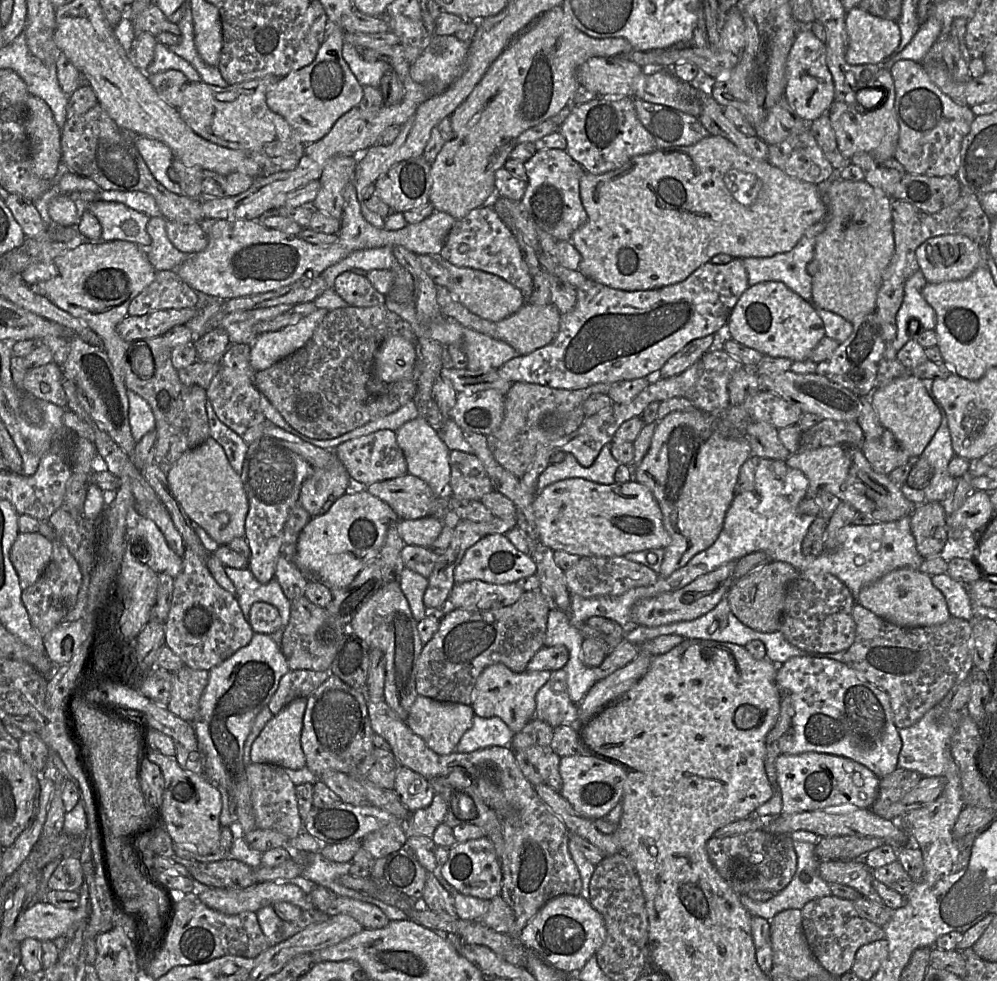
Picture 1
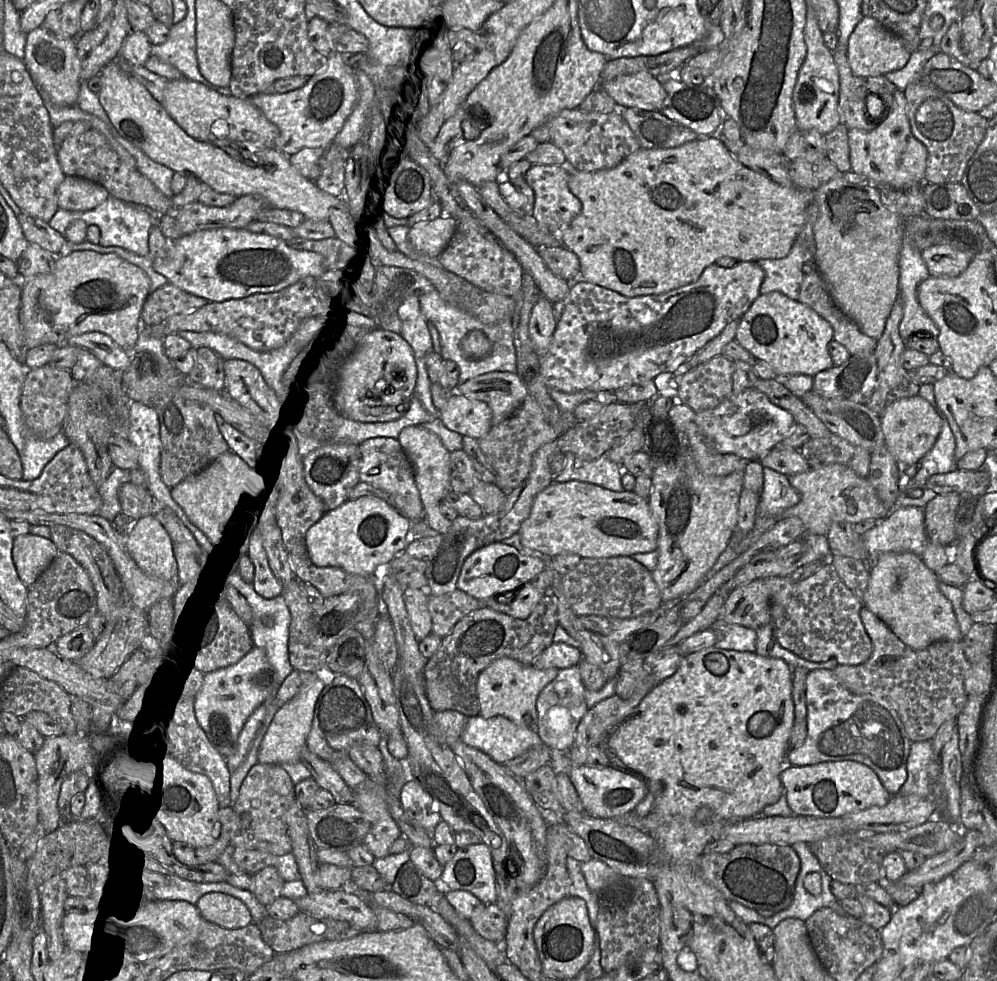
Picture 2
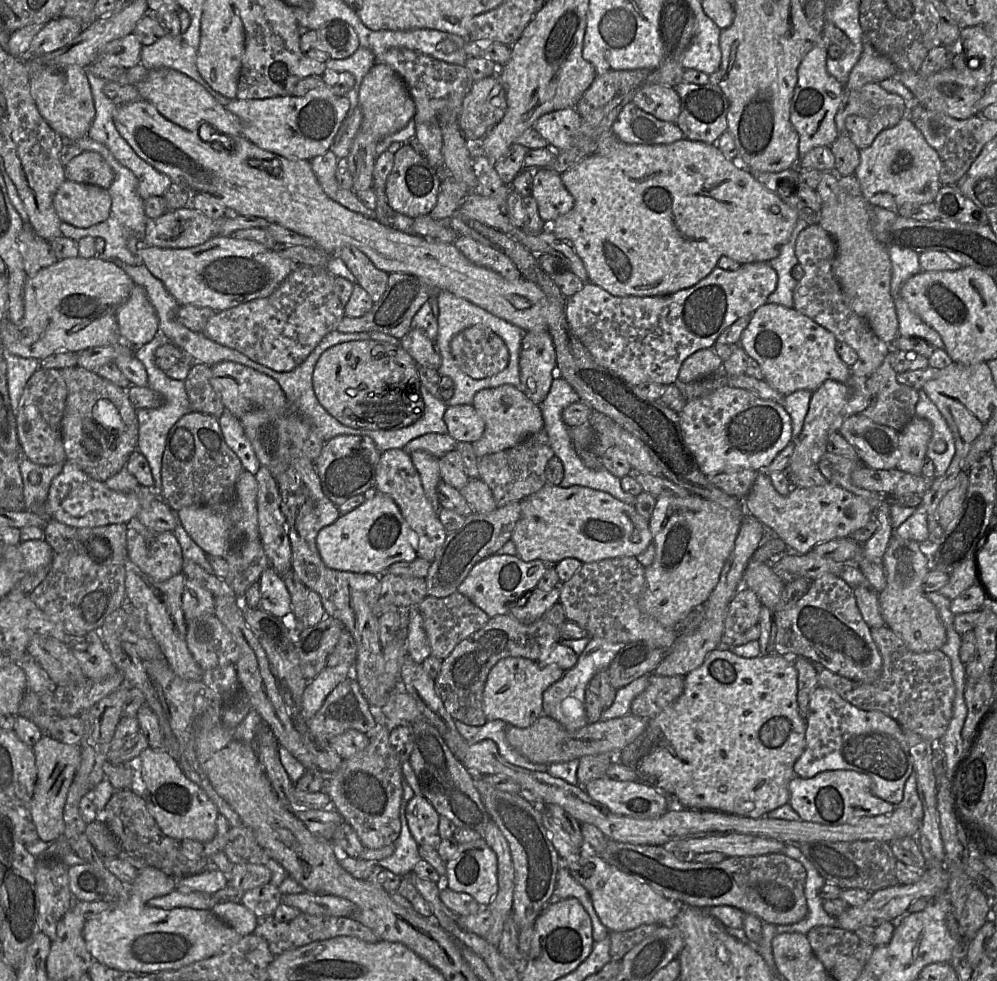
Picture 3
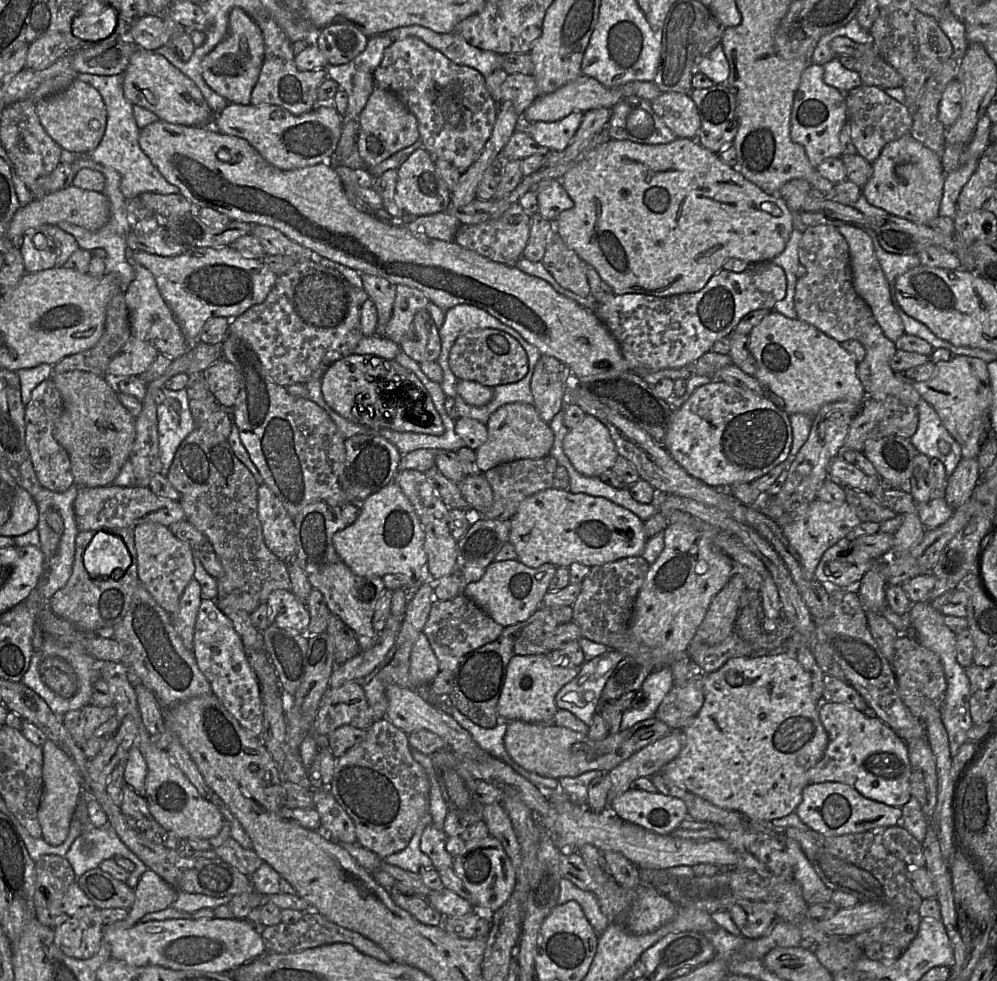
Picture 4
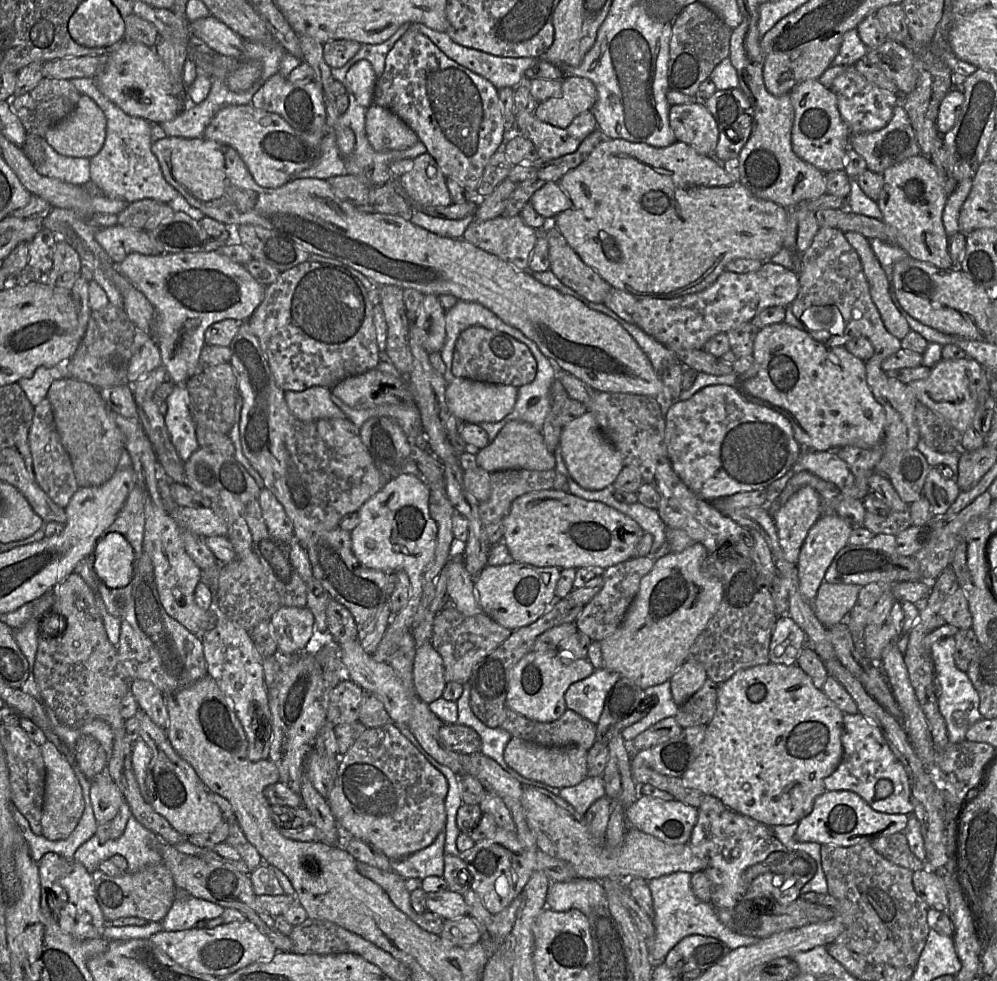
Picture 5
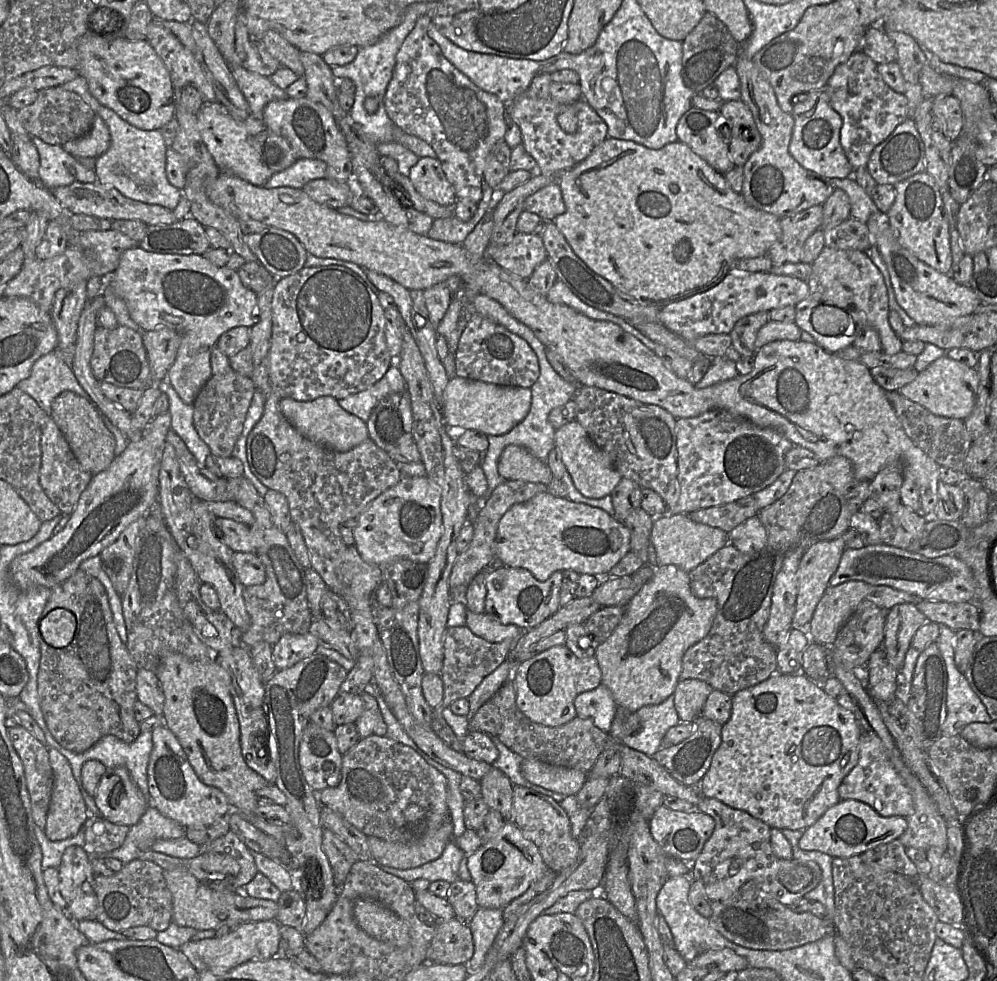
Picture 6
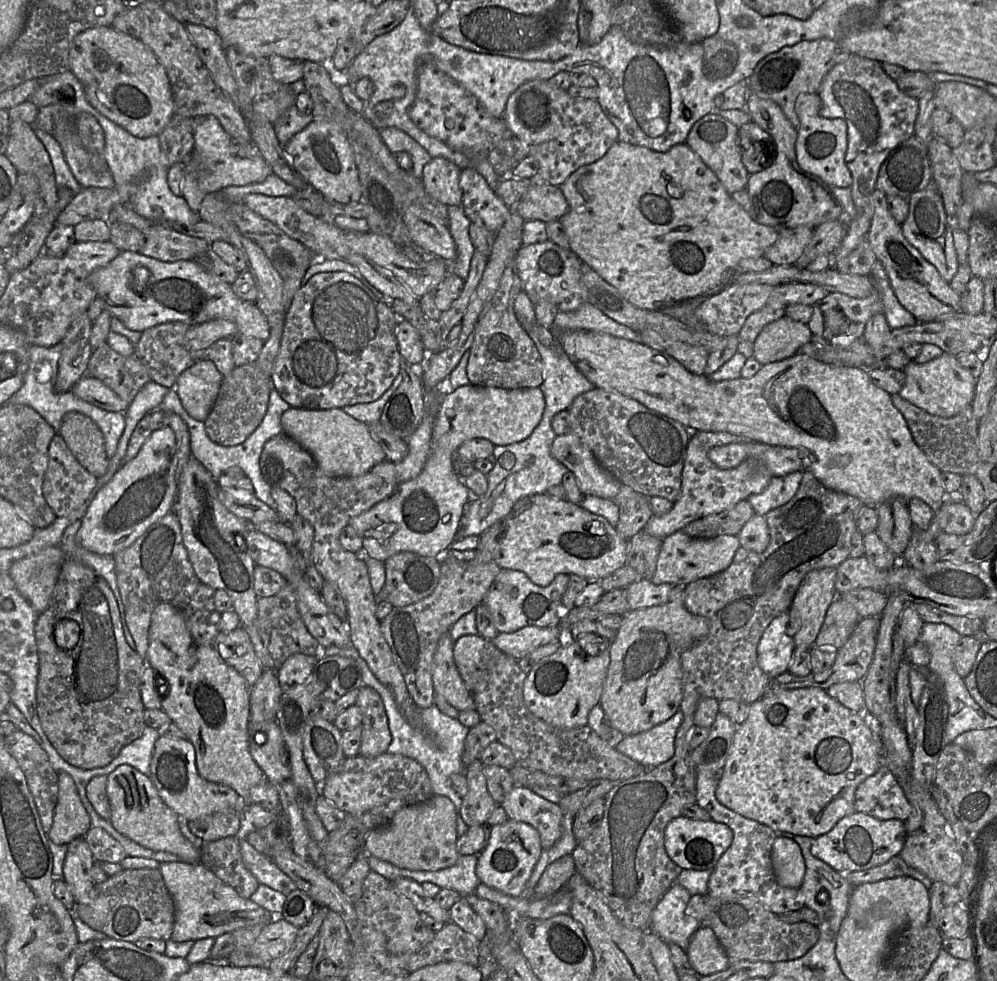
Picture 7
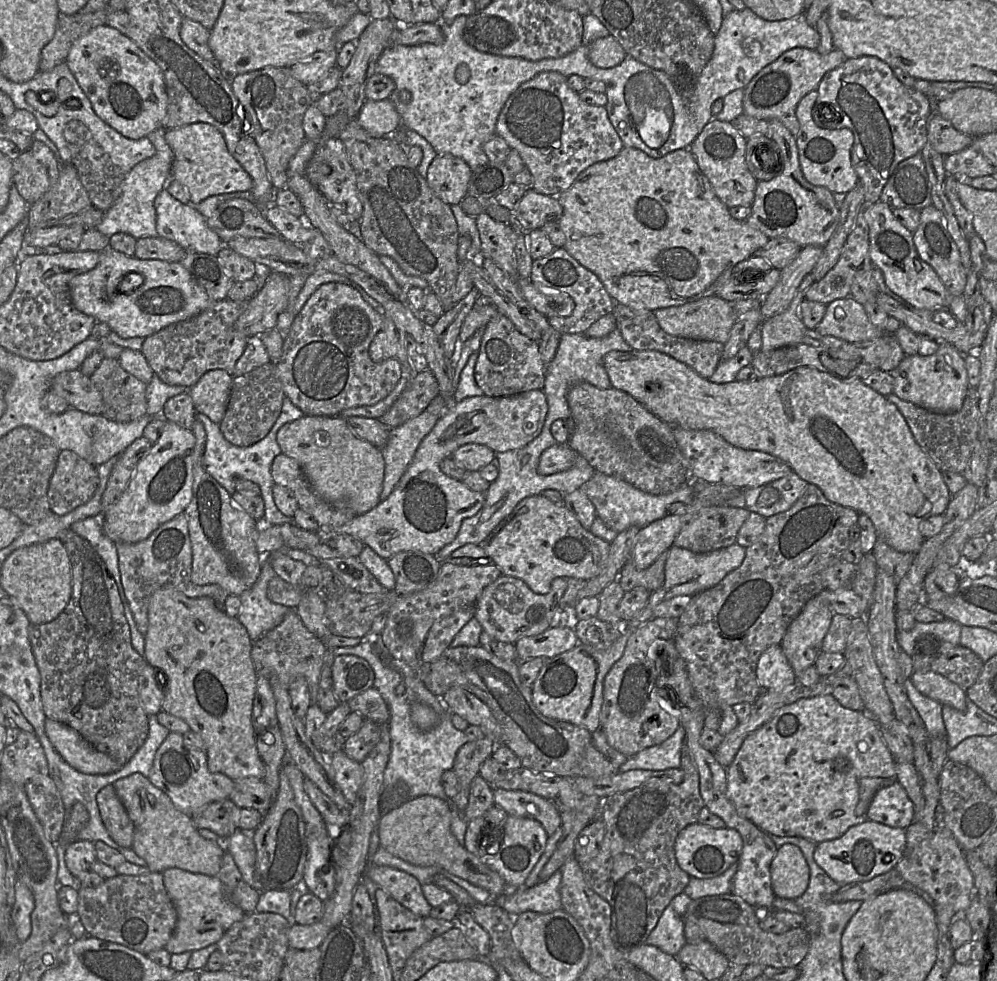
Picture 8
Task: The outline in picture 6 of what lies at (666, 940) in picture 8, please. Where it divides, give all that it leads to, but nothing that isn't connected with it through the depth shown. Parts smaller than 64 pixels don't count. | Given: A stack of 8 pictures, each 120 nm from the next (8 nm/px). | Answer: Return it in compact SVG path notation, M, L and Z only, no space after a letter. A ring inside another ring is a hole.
M687 875L671 876L657 895L657 910L664 917L674 938L674 947L689 963L699 953L730 948L730 943L711 924L710 919L699 914L689 900L691 879Z

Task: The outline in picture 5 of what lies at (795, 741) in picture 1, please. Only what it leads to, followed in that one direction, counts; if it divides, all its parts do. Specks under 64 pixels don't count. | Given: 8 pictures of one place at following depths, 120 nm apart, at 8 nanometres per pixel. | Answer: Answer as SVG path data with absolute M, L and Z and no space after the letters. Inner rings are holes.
M860 713L844 714L843 731L841 736L843 747L842 759L835 771L824 779L824 785L828 791L848 790L858 794L872 809L887 814L909 814L914 811L914 798L911 794L909 776L902 765L891 751L880 729L872 724L868 718ZM880 779L889 779L893 783L892 794L884 799L876 797L876 784Z

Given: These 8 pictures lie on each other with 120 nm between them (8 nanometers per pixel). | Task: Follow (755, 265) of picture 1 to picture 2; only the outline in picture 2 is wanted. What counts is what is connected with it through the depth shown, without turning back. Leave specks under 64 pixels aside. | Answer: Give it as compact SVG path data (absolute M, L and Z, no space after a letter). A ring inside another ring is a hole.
M810 202L807 221L790 252L783 258L756 261L765 271L761 294L778 291L793 300L799 299L800 286L804 278L803 266L812 262L815 252L813 226L816 218L817 205Z

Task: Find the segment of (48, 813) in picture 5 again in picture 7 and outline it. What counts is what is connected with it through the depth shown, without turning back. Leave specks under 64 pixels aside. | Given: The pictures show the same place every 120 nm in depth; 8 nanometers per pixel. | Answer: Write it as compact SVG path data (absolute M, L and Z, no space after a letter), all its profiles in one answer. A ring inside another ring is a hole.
M58 772L57 779L58 799L47 837L56 845L68 845L76 839L84 838L91 828L91 820L72 777L65 772Z

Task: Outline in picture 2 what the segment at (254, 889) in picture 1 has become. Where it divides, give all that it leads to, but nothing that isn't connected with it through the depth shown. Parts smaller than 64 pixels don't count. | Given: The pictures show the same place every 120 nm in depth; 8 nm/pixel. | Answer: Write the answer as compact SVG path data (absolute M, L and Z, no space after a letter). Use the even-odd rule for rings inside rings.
M207 893L198 900L196 907L207 921L227 929L243 928L253 922L248 906L225 893Z

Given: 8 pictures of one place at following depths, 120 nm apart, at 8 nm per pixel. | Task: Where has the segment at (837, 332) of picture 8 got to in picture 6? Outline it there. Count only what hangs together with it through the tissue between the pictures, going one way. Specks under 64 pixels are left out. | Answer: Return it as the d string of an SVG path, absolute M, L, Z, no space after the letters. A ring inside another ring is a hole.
M825 246L811 267L812 272L807 280L809 295L795 305L795 323L801 330L809 334L810 331L817 334L811 320L814 309L819 305L836 306L849 315L853 326L849 327L848 332L846 330L842 335L838 335L839 340L831 341L829 352L837 353L845 348L845 339L848 339L854 332L858 333L863 327L872 327L878 332L882 352L894 355L902 351L903 341L889 324L890 308L883 276L865 252Z

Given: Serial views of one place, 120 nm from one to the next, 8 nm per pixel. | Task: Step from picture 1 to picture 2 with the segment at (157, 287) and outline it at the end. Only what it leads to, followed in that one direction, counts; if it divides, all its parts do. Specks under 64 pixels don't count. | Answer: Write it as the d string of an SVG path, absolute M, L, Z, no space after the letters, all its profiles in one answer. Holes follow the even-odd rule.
M167 282L150 291L142 307L141 319L145 325L154 325L175 314L192 312L206 303L206 299Z

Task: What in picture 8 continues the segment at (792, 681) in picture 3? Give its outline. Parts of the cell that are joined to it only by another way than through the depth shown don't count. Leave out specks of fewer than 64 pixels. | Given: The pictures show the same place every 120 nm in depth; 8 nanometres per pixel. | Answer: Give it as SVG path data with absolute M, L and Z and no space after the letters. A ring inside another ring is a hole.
M831 693L801 698L793 703L782 706L767 723L744 740L733 762L726 771L727 798L742 817L748 819L768 835L782 837L799 836L815 843L839 838L850 827L868 820L867 812L877 791L898 781L896 761L884 741L878 723L866 711L854 711L843 707Z

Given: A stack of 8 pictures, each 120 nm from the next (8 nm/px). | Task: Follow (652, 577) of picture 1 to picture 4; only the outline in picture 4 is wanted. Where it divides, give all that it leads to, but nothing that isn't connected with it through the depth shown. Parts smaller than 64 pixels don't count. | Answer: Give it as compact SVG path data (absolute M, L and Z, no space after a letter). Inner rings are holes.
M632 556L590 567L580 583L581 591L571 606L572 621L580 628L583 638L604 644L609 649L626 647L632 609L649 566L641 556Z

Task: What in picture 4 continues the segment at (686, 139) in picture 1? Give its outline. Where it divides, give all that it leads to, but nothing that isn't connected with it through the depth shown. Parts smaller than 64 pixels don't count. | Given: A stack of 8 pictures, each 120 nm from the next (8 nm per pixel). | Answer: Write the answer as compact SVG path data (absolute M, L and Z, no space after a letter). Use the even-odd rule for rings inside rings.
M628 97L611 109L609 140L630 140L641 144L667 144L678 137L653 111L650 101Z

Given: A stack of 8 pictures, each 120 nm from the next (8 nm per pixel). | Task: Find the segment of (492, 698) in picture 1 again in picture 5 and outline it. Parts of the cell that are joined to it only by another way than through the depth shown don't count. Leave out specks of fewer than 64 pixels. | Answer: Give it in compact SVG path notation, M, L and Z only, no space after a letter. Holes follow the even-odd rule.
M558 651L529 652L511 671L506 707L538 722L553 722L568 709L565 693L575 682L591 676L596 669L588 659L563 663Z

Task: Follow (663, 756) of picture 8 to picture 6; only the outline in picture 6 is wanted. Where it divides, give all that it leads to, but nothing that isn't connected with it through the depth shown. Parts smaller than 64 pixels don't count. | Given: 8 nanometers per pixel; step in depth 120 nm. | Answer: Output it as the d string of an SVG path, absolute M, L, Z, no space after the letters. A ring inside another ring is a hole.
M669 696L660 704L642 707L637 715L640 723L638 731L624 736L622 742L652 757L663 747L668 729L681 722L674 706L674 696Z

